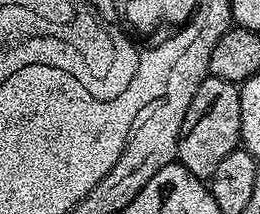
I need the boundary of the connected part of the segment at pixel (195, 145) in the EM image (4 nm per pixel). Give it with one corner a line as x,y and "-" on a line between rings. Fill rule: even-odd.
207,75
196,87
192,103
188,103
188,115
178,136
177,164
184,166
192,175
209,179
217,165
240,145
240,95
238,85
219,77

